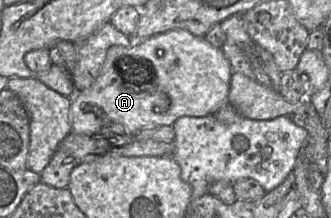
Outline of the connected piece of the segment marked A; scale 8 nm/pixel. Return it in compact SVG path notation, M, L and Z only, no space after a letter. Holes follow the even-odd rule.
M175 29L170 30L164 33L156 34L145 41L136 44L134 46L124 47L124 46L111 46L109 50L113 48L126 48L127 52L125 54L129 56L134 56L133 58L130 57L124 57L120 59L116 65L112 63L105 62L102 65L102 68L100 70L100 73L94 83L87 89L83 91L73 91L73 96L70 98L71 105L70 105L70 124L71 124L71 131L74 133L79 134L86 134L86 135L94 135L94 134L100 134L100 129L103 128L105 125L109 124L120 124L125 129L126 132L129 133L136 133L142 128L146 127L153 127L153 126L168 126L172 125L178 118L183 116L191 116L191 117L204 117L207 115L213 115L213 113L218 110L224 103L228 102L228 95L229 95L229 82L230 82L230 76L232 74L232 70L229 64L229 61L225 57L223 50L221 48L216 48L212 46L205 37L197 37L190 32L183 30L183 29ZM126 60L139 60L139 62L136 62L134 64L122 64Z

